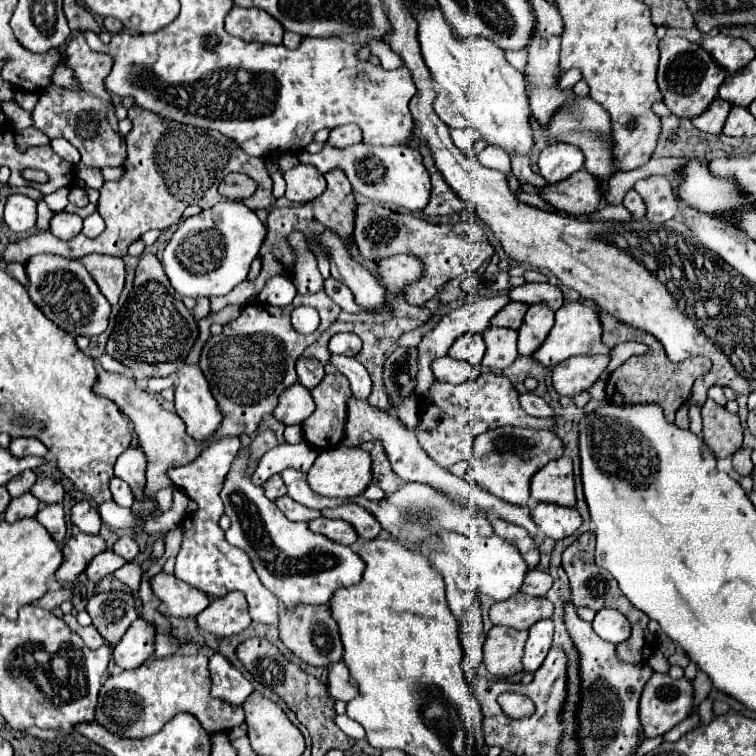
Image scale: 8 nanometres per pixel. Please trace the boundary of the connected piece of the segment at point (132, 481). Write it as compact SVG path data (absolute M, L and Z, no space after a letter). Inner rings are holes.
M128 448L116 460L114 472L122 478L134 492L136 500L146 500L144 486L146 486L146 456L140 448Z

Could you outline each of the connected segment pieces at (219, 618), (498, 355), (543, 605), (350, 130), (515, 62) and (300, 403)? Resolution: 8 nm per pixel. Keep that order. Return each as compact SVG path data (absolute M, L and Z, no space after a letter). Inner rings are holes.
M230 592L222 598L214 598L210 606L196 618L198 626L218 638L240 634L250 626L250 614L246 598L240 592Z
M488 326L482 332L482 338L486 342L486 354L482 358L482 366L504 370L518 358L518 352L516 352L518 332L516 330Z
M518 594L508 600L494 602L488 616L490 616L490 622L496 626L528 630L538 620L550 618L552 612L554 612L554 606L548 598L532 598L526 594ZM516 598L526 598L526 600L518 602Z
M344 124L344 126L338 126L330 132L330 138L328 142L336 148L346 148L346 146L352 146L352 144L358 144L362 140L362 130L356 126L356 124Z
M522 50L522 52L504 52L504 56L516 70L520 70L520 72L524 70L524 66L526 66L526 50Z
M296 382L280 394L278 406L274 408L272 414L278 422L290 426L290 424L302 424L312 412L314 412L314 400L310 392L300 382Z

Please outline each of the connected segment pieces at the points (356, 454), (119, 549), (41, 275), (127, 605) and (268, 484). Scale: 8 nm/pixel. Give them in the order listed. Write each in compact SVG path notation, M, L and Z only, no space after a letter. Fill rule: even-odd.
M336 446L332 450L320 452L320 458L312 464L308 470L308 484L314 492L322 496L358 496L366 490L366 486L372 480L372 468L370 468L370 454L364 452L362 448L352 448L352 446Z
M128 536L118 538L116 544L112 546L112 550L114 550L116 554L120 554L122 558L126 558L126 562L132 562L132 560L138 556L138 544L136 544L132 538L128 538Z
M36 254L26 262L26 274L28 274L28 294L32 298L32 302L44 312L46 318L50 318L56 326L60 326L64 332L72 334L74 338L78 336L98 336L106 330L108 326L108 316L110 316L110 304L104 298L104 294L100 294L100 290L96 288L96 292L88 290L88 284L96 284L94 278L88 274L88 270L84 268L84 264L80 264L78 260L72 258L64 258L64 256L56 256L56 254Z
M100 592L88 600L88 614L94 620L94 626L112 646L122 638L128 626L138 618L134 608L134 596L130 592Z
M280 476L268 478L268 480L264 482L264 490L266 490L266 496L268 496L270 500L276 500L276 498L280 498L280 496L286 494L286 486L284 486L284 480L282 480Z

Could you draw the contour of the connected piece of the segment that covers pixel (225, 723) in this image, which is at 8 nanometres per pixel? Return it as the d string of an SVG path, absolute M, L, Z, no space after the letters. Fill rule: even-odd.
M204 654L196 656L168 656L168 658L148 658L136 670L124 670L106 680L100 688L96 722L114 734L126 738L146 738L162 730L162 726L172 720L178 712L190 712L202 724L208 734L228 732L230 728L244 722L244 710L228 702L210 696L208 684L208 658Z

